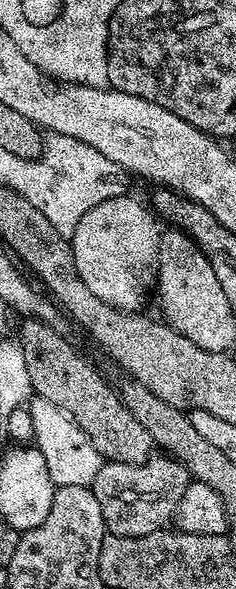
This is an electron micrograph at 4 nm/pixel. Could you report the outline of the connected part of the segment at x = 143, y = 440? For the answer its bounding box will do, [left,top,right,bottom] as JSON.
[18,318,154,464]

